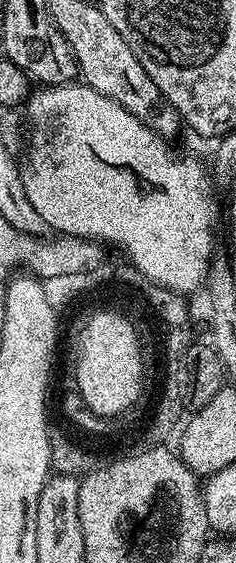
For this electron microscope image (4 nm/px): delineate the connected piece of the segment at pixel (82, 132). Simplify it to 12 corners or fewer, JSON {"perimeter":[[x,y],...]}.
{"perimeter":[[85,83],[38,87],[21,162],[55,234],[191,295],[215,182]]}

